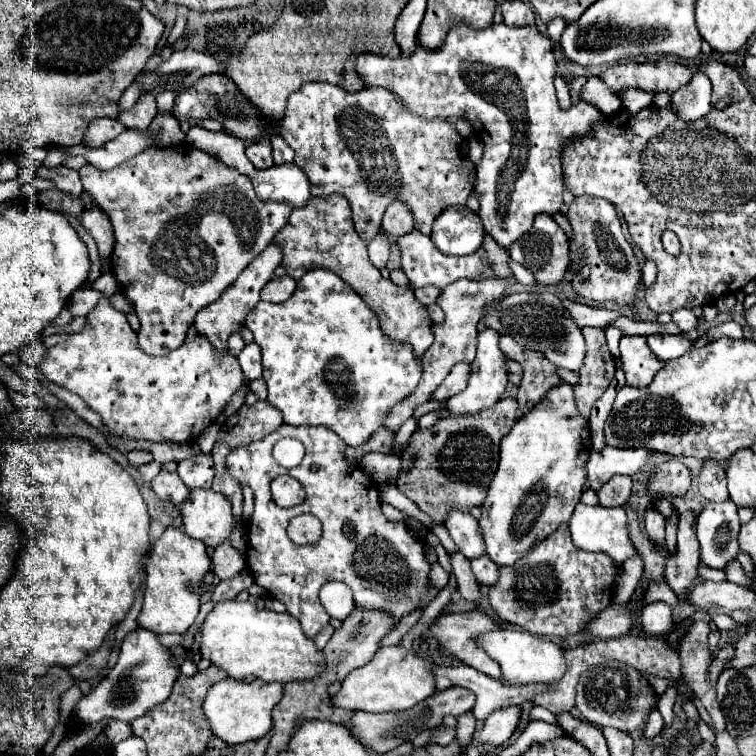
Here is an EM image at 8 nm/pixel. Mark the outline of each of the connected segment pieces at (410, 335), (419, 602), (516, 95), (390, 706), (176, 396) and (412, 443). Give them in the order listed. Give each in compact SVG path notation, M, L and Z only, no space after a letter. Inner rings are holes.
M341 195L311 197L311 203L307 203L303 211L293 209L283 231L275 235L275 243L283 249L281 265L293 279L301 279L311 269L325 267L343 277L343 281L347 281L363 297L363 301L377 315L385 335L397 341L409 341L417 357L421 357L433 343L433 321L427 307L415 299L409 285L401 287L381 277L379 269L369 261L367 241L357 235L351 221L351 207Z
M281 425L277 431L273 431L265 439L255 441L255 443L245 445L245 447L239 447L239 449L231 451L227 457L227 467L229 467L231 475L241 485L249 485L255 491L255 511L253 511L253 517L249 523L249 549L245 553L247 555L247 567L249 567L255 583L259 587L263 587L267 593L271 593L275 599L279 599L287 607L287 613L293 615L295 619L299 619L305 635L311 639L329 623L327 611L317 601L319 589L329 581L347 583L353 591L355 607L387 611L393 615L395 623L399 623L401 617L409 615L415 609L425 609L439 595L439 589L435 589L429 581L429 561L425 557L425 547L423 547L421 539L411 535L409 529L405 527L405 523L393 523L393 521L385 519L385 515L381 511L377 487L373 487L373 485L369 487L371 479L363 473L363 469L345 459L345 447L347 445L327 427ZM283 437L295 437L305 445L305 457L293 469L281 467L271 455L273 445ZM311 465L319 465L319 471L313 473L309 469ZM277 475L291 475L303 485L305 501L301 505L295 505L289 509L281 509L275 505L275 501L271 497L271 481ZM291 513L311 513L311 515L319 517L319 521L323 523L321 539L313 545L303 545L303 547L295 545L287 537L287 525L291 521Z
M463 23L455 25L445 45L437 51L427 51L417 47L411 57L379 57L379 55L359 55L357 73L367 87L385 87L395 93L411 111L427 119L465 119L473 129L485 137L489 135L489 155L481 157L477 165L475 195L481 203L479 217L485 231L503 247L509 249L515 239L533 227L533 219L539 213L555 215L563 205L563 171L559 147L569 137L585 135L591 123L599 121L603 115L593 105L581 101L573 109L563 111L557 105L553 75L557 71L557 61L553 53L553 41L543 35L537 27L505 27L491 25L487 29L471 29Z
M399 645L381 647L379 651L375 651L375 659L371 659L371 663L365 663L363 667L351 671L347 679L343 679L341 691L331 697L331 701L335 707L343 707L349 711L405 711L435 693L435 677L431 673L433 667L433 659L419 659L413 651L407 651Z
M103 297L97 307L87 315L87 325L81 333L71 335L65 343L55 345L47 351L45 361L39 365L43 375L55 385L77 393L93 411L97 411L103 423L119 433L135 439L145 439L151 443L175 441L191 443L195 441L223 411L227 401L245 383L239 361L231 355L217 357L211 343L203 337L195 337L191 343L183 343L179 349L167 355L147 355L137 345L137 333L127 323L125 315L115 311L107 297Z
M505 397L495 407L475 417L445 417L431 429L415 431L409 439L407 451L401 455L403 469L397 479L397 487L407 495L421 511L443 523L449 511L471 511L483 505L487 487L497 471L499 441L511 431L517 421L517 401Z

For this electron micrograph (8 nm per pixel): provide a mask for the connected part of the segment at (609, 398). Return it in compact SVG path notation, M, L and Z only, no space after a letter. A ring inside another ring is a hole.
M617 369L611 385L607 387L605 395L601 395L601 399L593 405L591 409L591 417L589 417L589 427L591 427L591 447L593 451L603 451L605 447L605 441L603 441L603 423L605 419L609 417L611 413L611 405L613 405L613 399L617 395L617 391L625 385L625 375L621 369Z

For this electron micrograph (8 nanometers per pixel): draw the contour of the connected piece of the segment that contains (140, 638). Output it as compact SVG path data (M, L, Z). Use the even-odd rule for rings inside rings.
M135 629L125 635L119 647L119 661L105 673L101 683L75 705L73 717L81 723L99 723L101 719L121 719L131 723L143 717L153 707L161 705L179 677L179 667L173 663L169 647L157 641L157 635L147 629Z

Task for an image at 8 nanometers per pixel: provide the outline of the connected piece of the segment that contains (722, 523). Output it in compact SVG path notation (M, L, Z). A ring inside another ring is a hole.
M731 499L707 503L697 517L697 539L701 545L701 563L711 569L725 569L739 553L739 517Z

